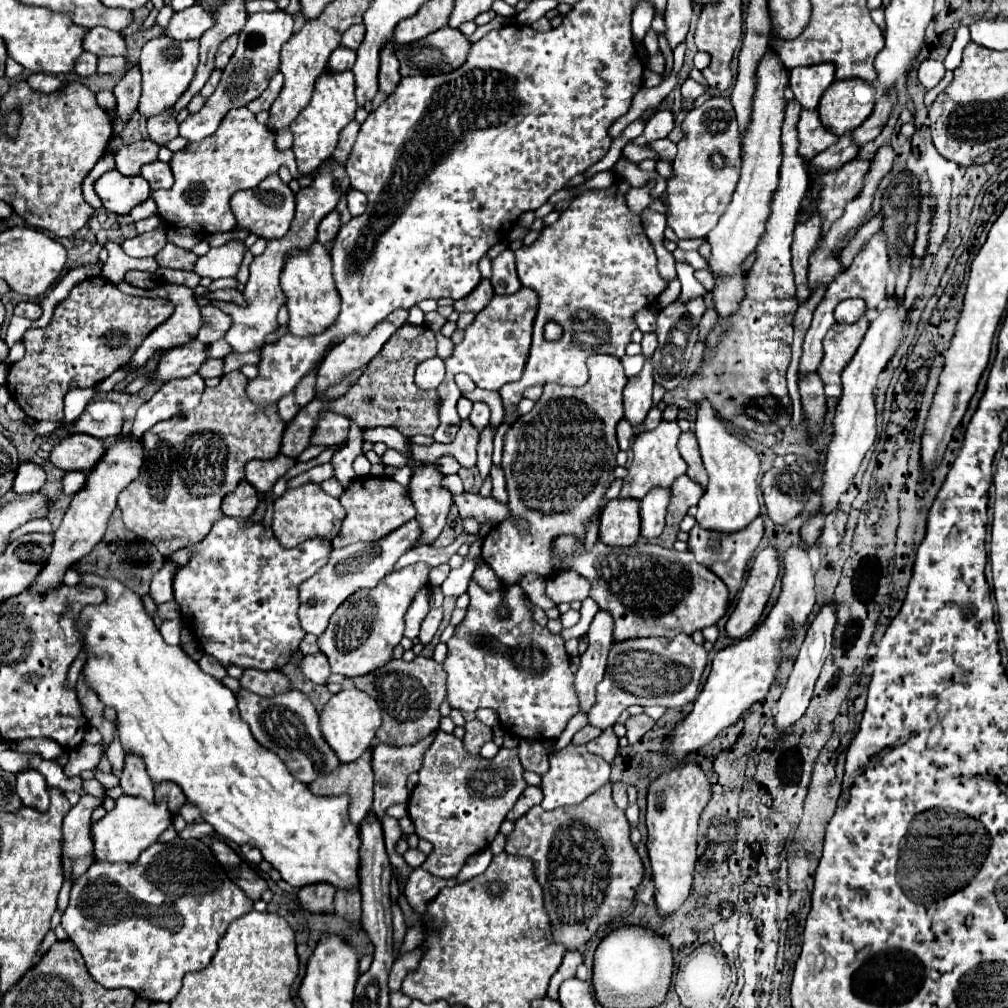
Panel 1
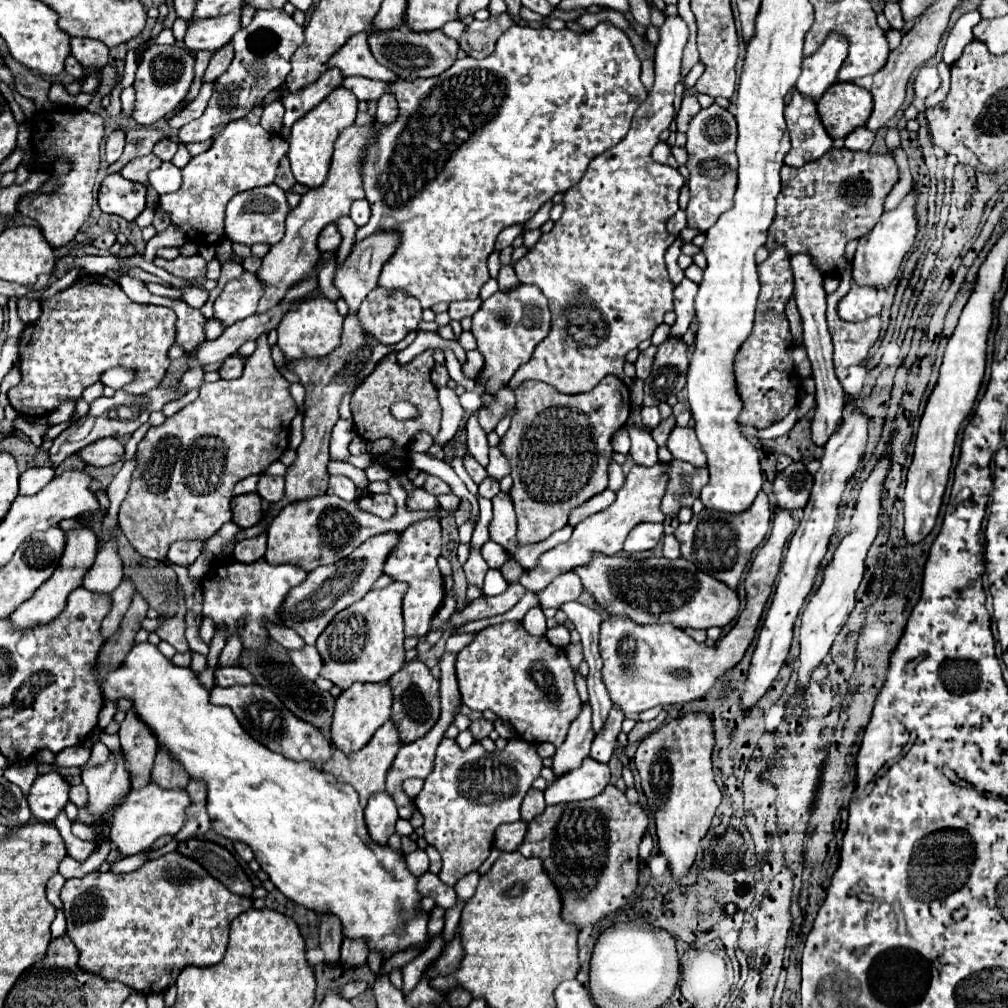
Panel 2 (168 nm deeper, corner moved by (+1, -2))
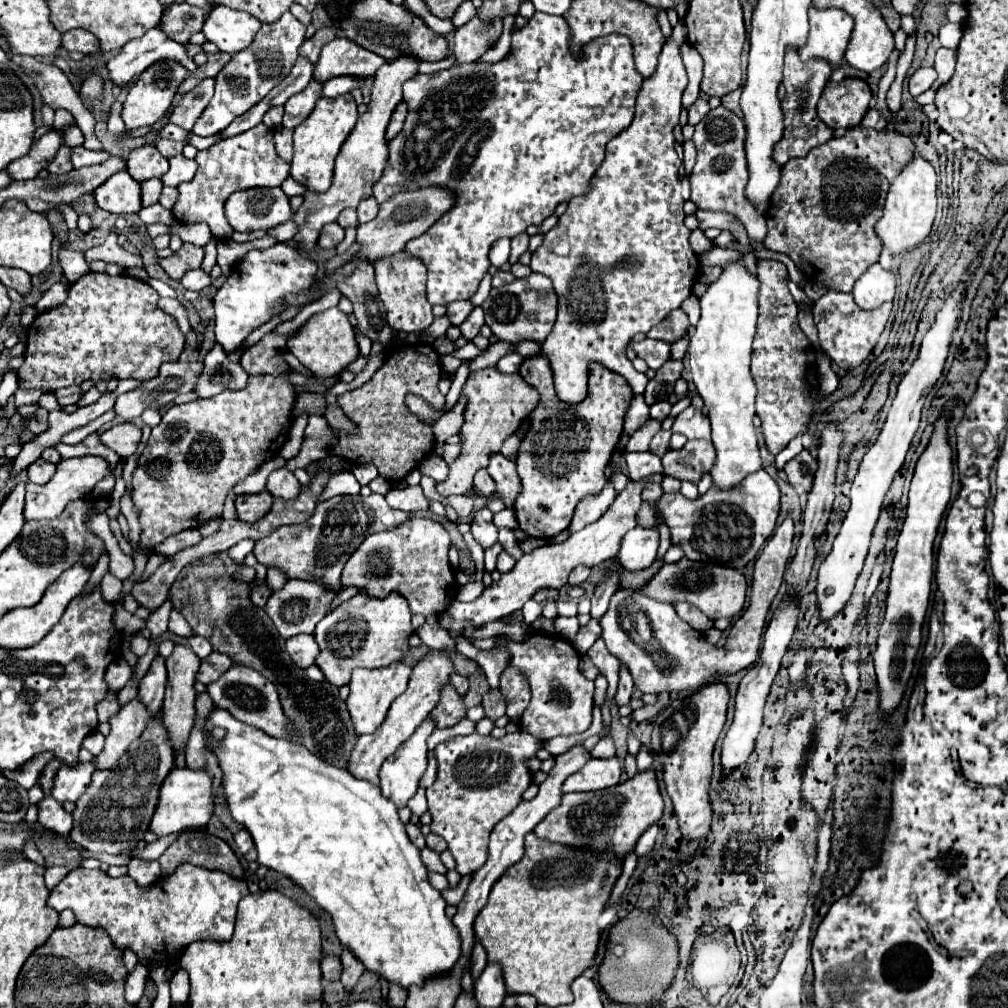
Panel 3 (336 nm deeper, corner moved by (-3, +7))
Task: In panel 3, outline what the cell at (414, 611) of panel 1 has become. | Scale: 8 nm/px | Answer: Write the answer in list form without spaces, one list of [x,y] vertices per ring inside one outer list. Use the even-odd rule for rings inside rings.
[[[411,517],[403,527],[369,535],[361,547],[349,557],[343,569],[345,587],[363,587],[367,595],[383,597],[391,591],[403,593],[411,613],[441,615],[457,595],[457,581],[447,561],[449,533],[439,521],[427,517]]]

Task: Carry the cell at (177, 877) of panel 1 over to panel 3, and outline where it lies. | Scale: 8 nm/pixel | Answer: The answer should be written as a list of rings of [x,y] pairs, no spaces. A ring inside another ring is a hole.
[[[191,863],[179,865],[171,875],[163,875],[161,879],[157,879],[155,883],[151,883],[147,887],[141,887],[129,875],[109,877],[101,869],[89,871],[89,869],[77,867],[63,881],[59,881],[55,885],[47,903],[55,911],[71,909],[77,917],[77,923],[81,923],[81,925],[87,925],[93,929],[103,929],[111,937],[111,941],[117,949],[121,949],[121,951],[131,949],[137,955],[137,959],[147,961],[149,965],[161,963],[161,965],[169,967],[171,963],[179,963],[185,947],[191,945],[193,941],[217,941],[217,943],[229,941],[233,935],[237,903],[245,895],[249,895],[247,881],[235,879],[223,871],[211,871],[205,867],[191,865]]]

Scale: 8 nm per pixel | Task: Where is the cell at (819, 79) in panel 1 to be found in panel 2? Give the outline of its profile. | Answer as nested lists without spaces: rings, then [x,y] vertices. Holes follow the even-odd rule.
[[[833,32],[827,40],[803,60],[803,70],[797,80],[797,90],[813,100],[819,100],[823,92],[837,82],[837,72],[847,56],[847,38]]]

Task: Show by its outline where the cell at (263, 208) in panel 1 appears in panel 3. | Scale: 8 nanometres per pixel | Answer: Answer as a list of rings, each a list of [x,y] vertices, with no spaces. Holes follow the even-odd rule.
[[[255,187],[233,193],[225,203],[225,217],[235,231],[267,231],[287,223],[293,211],[281,187]]]

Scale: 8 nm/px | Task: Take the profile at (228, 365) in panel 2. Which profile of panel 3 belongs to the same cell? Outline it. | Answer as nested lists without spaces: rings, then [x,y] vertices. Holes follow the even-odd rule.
[[[267,333],[259,343],[243,351],[241,355],[241,367],[249,375],[259,375],[259,373],[283,373],[289,371],[289,365],[285,359],[279,355],[279,349],[285,347],[287,335],[275,335]]]

